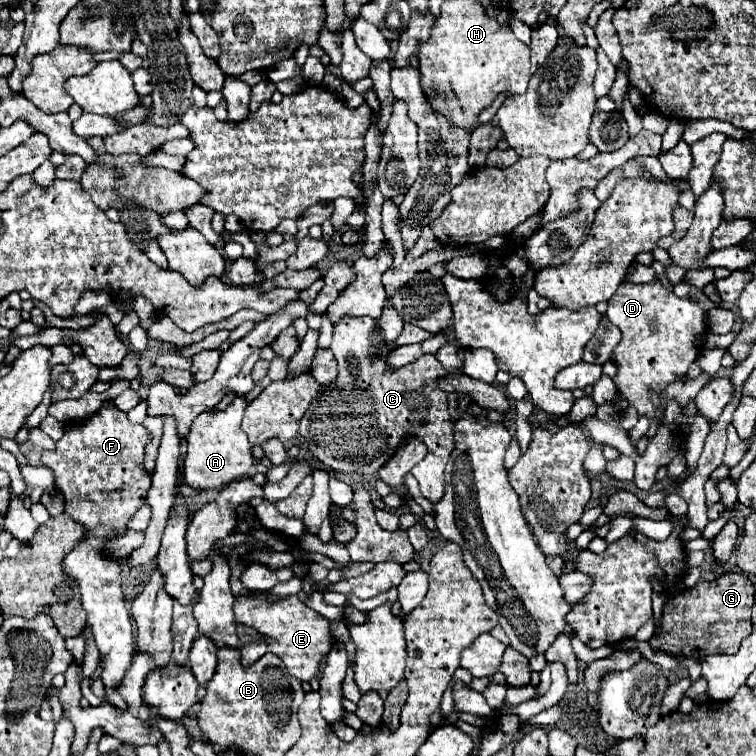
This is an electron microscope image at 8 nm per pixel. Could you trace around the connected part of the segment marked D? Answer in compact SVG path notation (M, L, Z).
M660 280L644 284L624 281L614 292L612 300L608 300L606 316L622 332L622 340L612 354L612 360L618 366L614 382L620 394L636 406L638 414L662 418L666 402L660 400L662 404L656 408L648 398L648 390L652 388L660 396L670 382L686 376L690 364L698 358L698 352L706 342L704 314L706 312L698 300L690 296L678 298Z

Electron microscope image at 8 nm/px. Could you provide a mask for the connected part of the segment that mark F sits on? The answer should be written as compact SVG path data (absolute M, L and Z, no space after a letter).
M106 400L96 414L68 422L56 448L44 450L40 456L42 464L54 472L54 484L64 496L64 514L84 528L82 540L62 560L62 572L78 584L84 610L88 612L88 626L104 658L104 672L100 678L106 686L106 698L118 710L126 710L126 702L114 688L130 668L134 640L120 582L124 558L108 558L102 550L114 536L126 532L128 520L146 502L150 474L144 468L144 450L148 440L152 440L152 436L148 436L144 424L130 422L128 414L118 410L114 400Z

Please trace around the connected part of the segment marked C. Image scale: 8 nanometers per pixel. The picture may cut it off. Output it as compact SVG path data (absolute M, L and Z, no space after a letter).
M386 300L380 320L372 320L368 316L358 316L358 318L342 316L334 324L334 338L330 346L338 362L338 378L332 382L332 386L322 388L324 394L320 392L316 400L310 404L308 412L300 420L298 434L308 444L308 450L312 452L312 456L318 458L326 468L344 472L356 480L362 480L364 476L374 476L378 468L396 452L398 444L406 436L418 436L428 446L428 454L424 462L412 468L412 474L420 484L422 496L428 498L430 502L436 502L444 494L444 466L454 448L454 438L452 438L454 430L452 430L452 420L446 406L448 404L446 394L436 386L436 378L444 376L446 370L432 354L424 354L406 366L392 368L386 362L392 352L388 348L388 342L396 340L400 332L402 332L402 316L396 312L390 300Z

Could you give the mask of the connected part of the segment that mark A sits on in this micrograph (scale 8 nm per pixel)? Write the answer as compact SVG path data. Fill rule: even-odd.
M254 388L250 394L234 398L232 404L228 404L228 408L224 410L210 408L208 412L202 412L200 416L196 416L196 420L192 422L190 434L186 438L188 454L184 462L184 476L190 488L198 488L198 490L220 488L222 490L228 484L242 480L246 478L246 474L250 474L254 458L250 454L250 444L248 444L248 438L244 436L244 430L240 428L240 422L242 422L248 402L254 400L260 390L262 388Z

